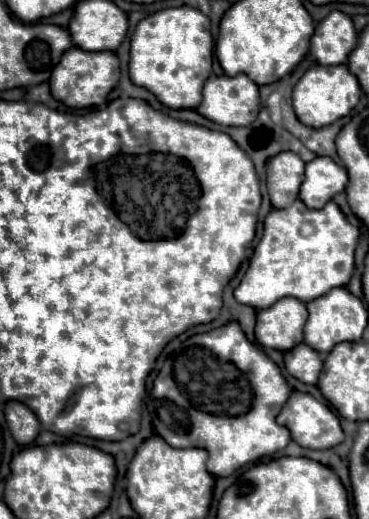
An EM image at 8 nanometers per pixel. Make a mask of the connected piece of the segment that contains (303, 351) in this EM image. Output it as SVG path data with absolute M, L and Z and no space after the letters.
M299 343L291 351L285 353L285 369L307 385L317 385L319 373L323 369L323 359L317 351L309 349L309 345Z

